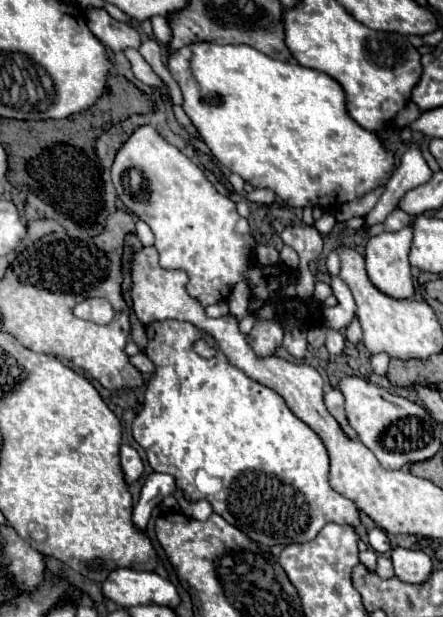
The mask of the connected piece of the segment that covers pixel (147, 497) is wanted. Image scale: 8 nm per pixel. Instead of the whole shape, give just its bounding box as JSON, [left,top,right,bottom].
[132,471,176,533]

